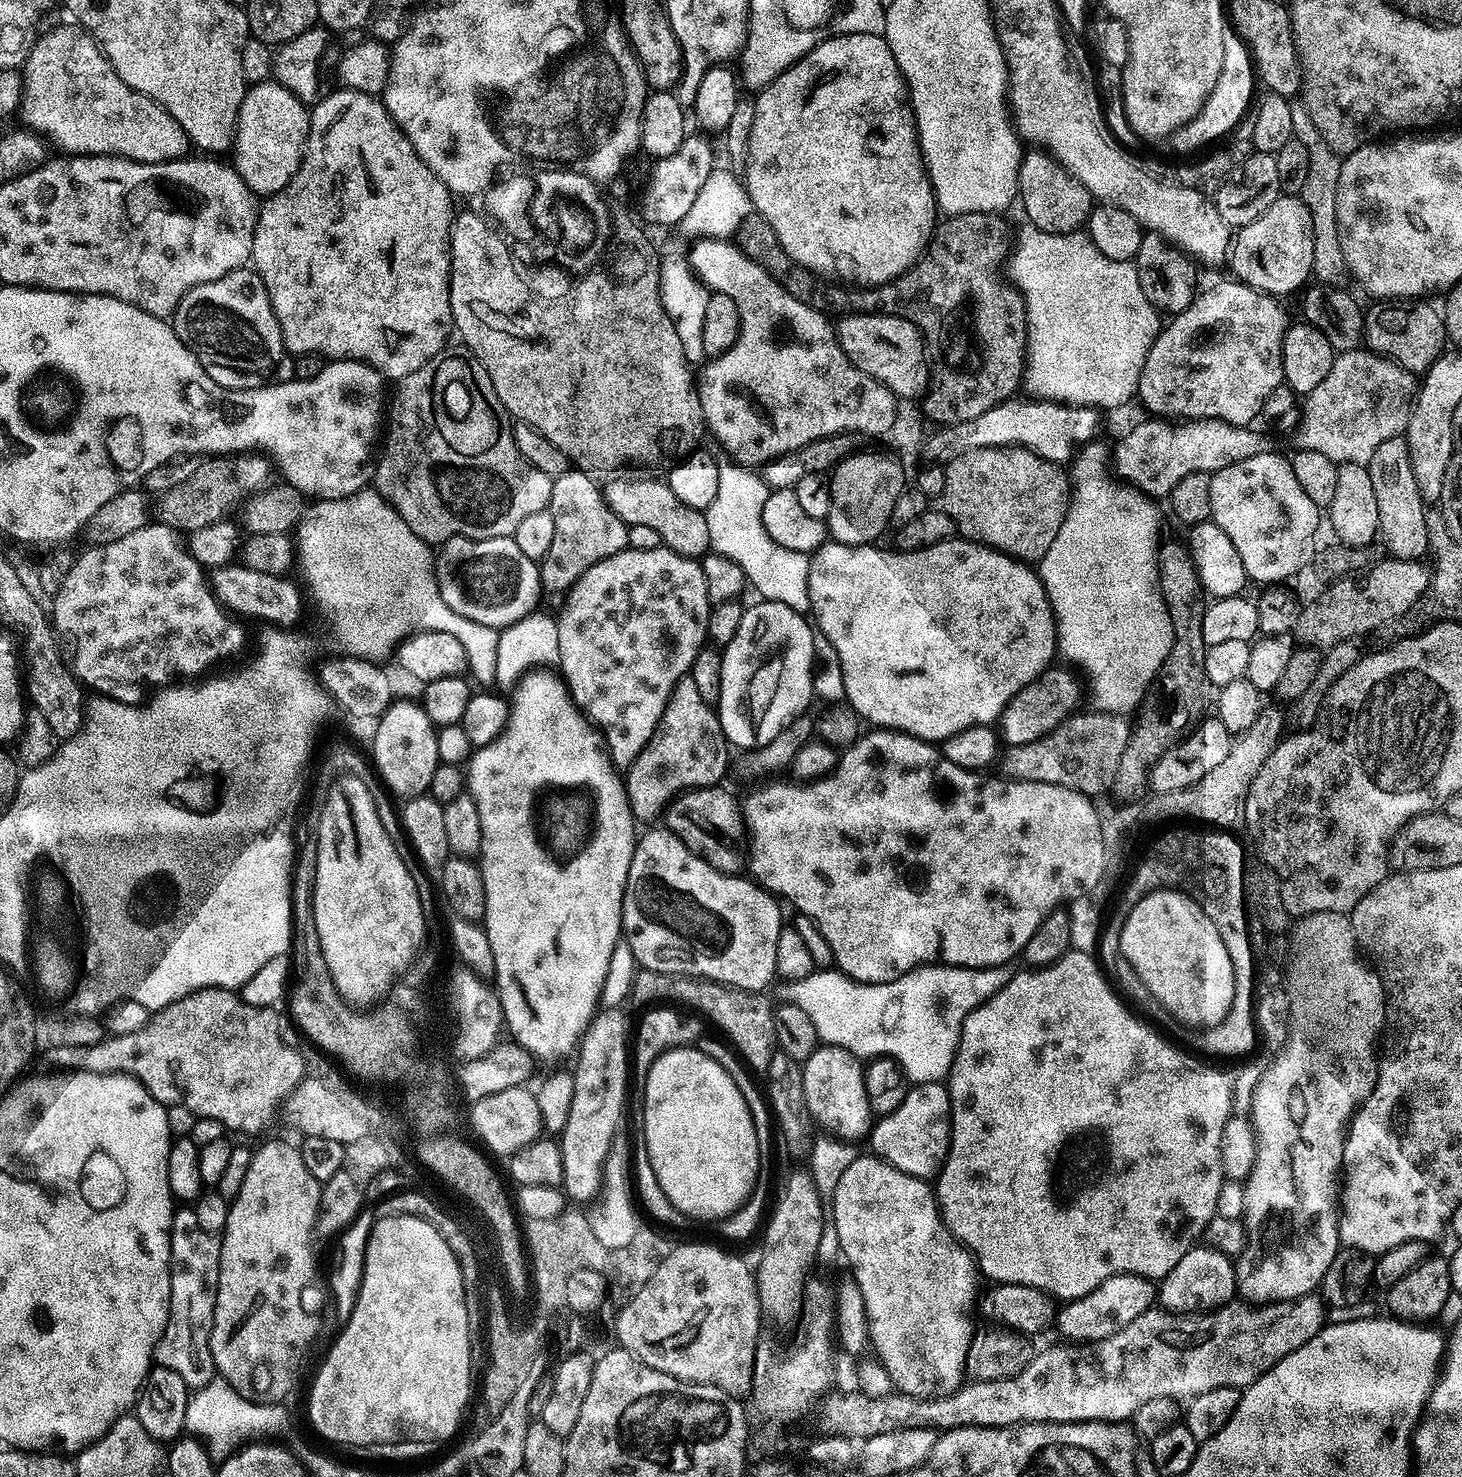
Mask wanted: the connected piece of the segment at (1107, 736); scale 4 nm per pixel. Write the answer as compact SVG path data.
M1081 711L1073 714L1060 723L1053 732L1038 738L1034 742L1013 744L1003 753L1003 775L1009 780L1025 780L1026 782L1046 782L1054 786L1066 786L1070 790L1081 792L1083 796L1096 798L1099 792L1107 793L1112 781L1118 774L1118 762L1122 762L1122 752L1126 750L1128 740L1132 737L1133 725L1128 724L1129 717L1115 712Z

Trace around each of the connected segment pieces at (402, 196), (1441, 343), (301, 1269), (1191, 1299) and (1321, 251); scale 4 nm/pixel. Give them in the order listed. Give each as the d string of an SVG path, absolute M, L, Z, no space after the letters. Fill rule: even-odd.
M337 87L337 92L321 95L311 105L308 118L308 141L304 144L304 155L300 157L300 168L290 178L290 182L282 190L267 197L259 205L254 230L254 246L252 247L251 267L262 278L266 290L270 294L270 306L274 306L274 314L278 318L278 326L282 326L284 347L289 353L314 352L329 361L360 360L375 368L381 376L395 382L406 378L418 366L426 366L430 358L445 351L448 331L453 331L452 311L450 310L450 250L448 243L452 237L454 197L448 187L436 177L434 170L418 158L414 146L406 138L392 116L384 109L383 99L368 96L365 92L355 92L352 88Z
M1424 298L1380 300L1364 313L1363 343L1379 356L1400 364L1407 372L1423 374L1446 351L1444 317L1428 305Z
M272 1140L252 1153L250 1170L242 1178L242 1190L228 1205L226 1226L220 1236L220 1269L218 1294L214 1306L214 1326L210 1334L210 1350L214 1354L217 1373L255 1404L279 1404L287 1401L296 1379L304 1351L316 1332L316 1324L304 1309L304 1291L316 1276L316 1248L312 1245L316 1219L320 1213L322 1184L306 1170L302 1154L295 1143Z
M1193 1246L1186 1254L1182 1254L1182 1262L1170 1270L1158 1284L1158 1304L1170 1312L1181 1314L1203 1314L1211 1312L1213 1308L1221 1308L1224 1304L1233 1303L1238 1292L1238 1271L1234 1265L1233 1257L1222 1254L1216 1248L1207 1246Z
M1302 104L1293 105L1291 114L1294 125L1294 138L1302 142L1307 153L1310 154L1310 169L1306 176L1300 198L1308 210L1312 223L1312 270L1315 279L1326 283L1330 288L1345 287L1350 273L1345 262L1345 255L1341 252L1341 242L1337 230L1337 186L1338 174L1342 163L1341 157L1329 148L1321 138L1321 132L1314 126L1308 109Z

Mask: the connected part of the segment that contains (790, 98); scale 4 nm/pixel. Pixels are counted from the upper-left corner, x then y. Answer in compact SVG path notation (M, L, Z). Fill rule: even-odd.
M846 34L831 36L823 40L814 50L807 52L794 66L790 66L770 86L759 89L754 100L754 126L750 126L748 135L748 159L744 162L742 183L748 190L755 215L770 222L770 230L778 234L782 250L802 268L809 268L821 278L832 282L843 282L848 286L875 286L888 284L901 276L905 269L918 260L927 247L927 240L938 223L936 196L932 193L924 171L924 162L920 158L920 143L916 141L916 124L912 121L912 109L906 103L904 80L898 66L890 54L890 46L883 35Z

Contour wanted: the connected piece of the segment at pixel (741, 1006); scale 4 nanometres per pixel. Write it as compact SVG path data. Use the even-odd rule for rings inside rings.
M640 968L635 973L630 993L631 1002L644 1004L643 1006L652 1006L657 1002L675 1002L677 1005L685 1004L680 1005L685 1009L693 1008L688 1009L693 1013L701 1012L696 1014L705 1021L713 1020L725 1032L723 1035L727 1043L739 1053L743 1063L749 1069L757 1068L760 1074L767 1073L768 1057L776 1048L776 1013L773 1001L768 1001L766 997L764 992L747 992L741 988L733 988L730 984L720 984L716 980L705 980L699 976L679 976L673 972L655 972L649 968Z

